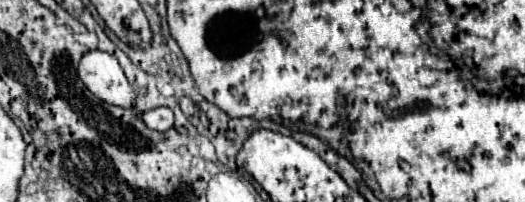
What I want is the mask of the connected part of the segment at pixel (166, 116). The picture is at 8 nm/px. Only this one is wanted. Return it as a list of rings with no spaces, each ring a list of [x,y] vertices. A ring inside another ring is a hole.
[[[158,107],[142,115],[144,123],[156,131],[168,131],[174,123],[174,113],[170,107]]]

